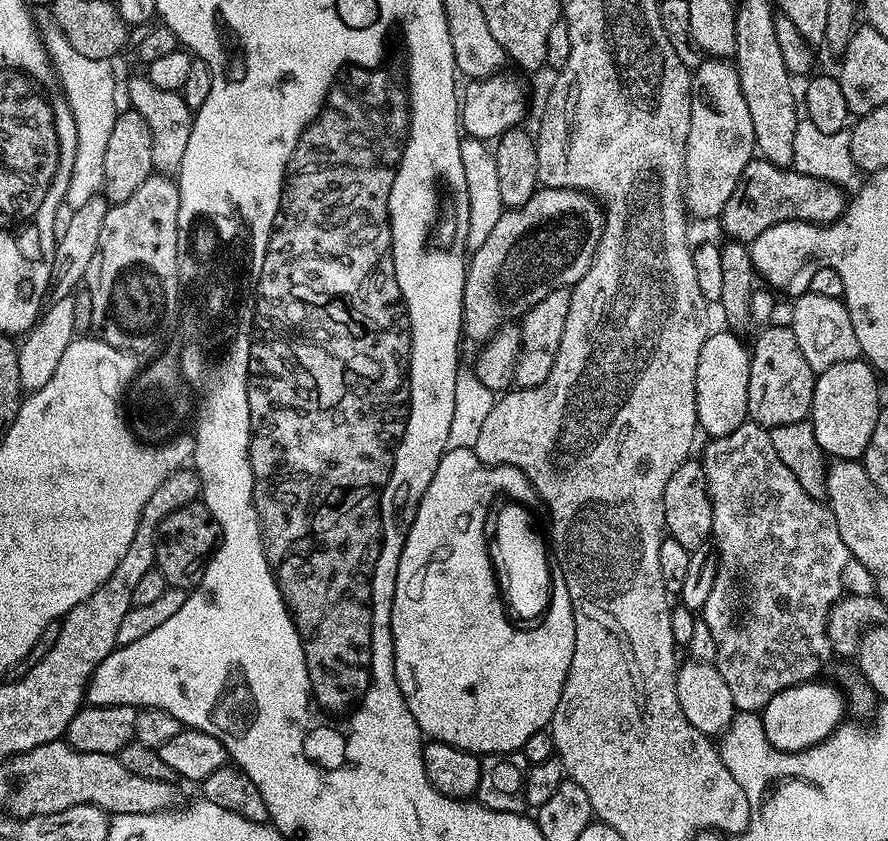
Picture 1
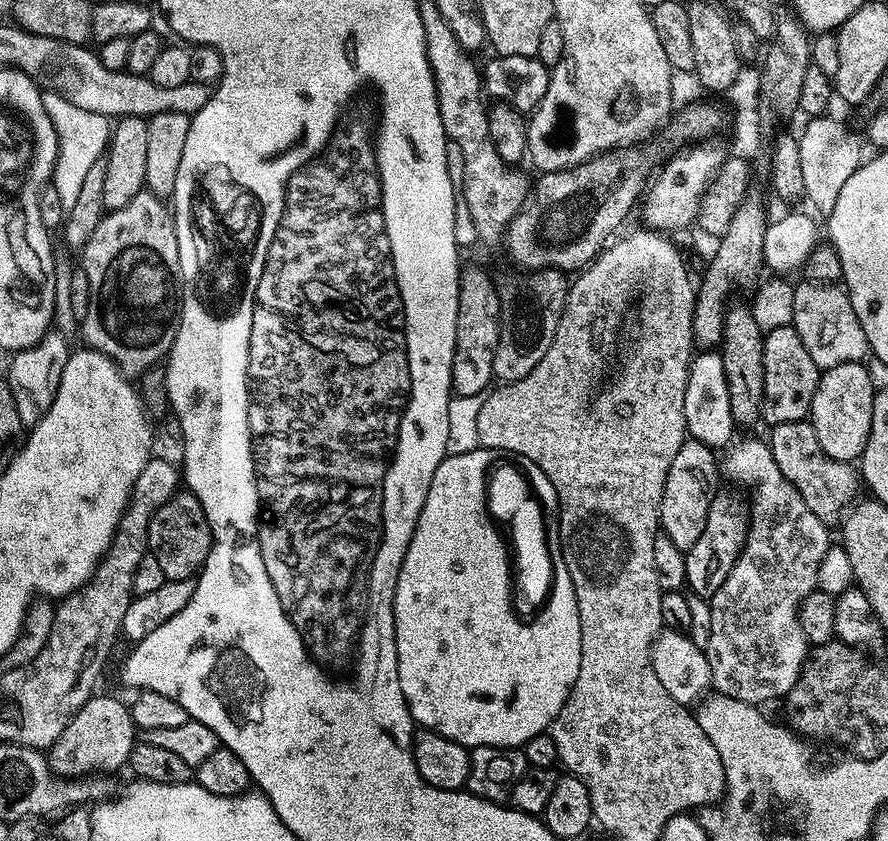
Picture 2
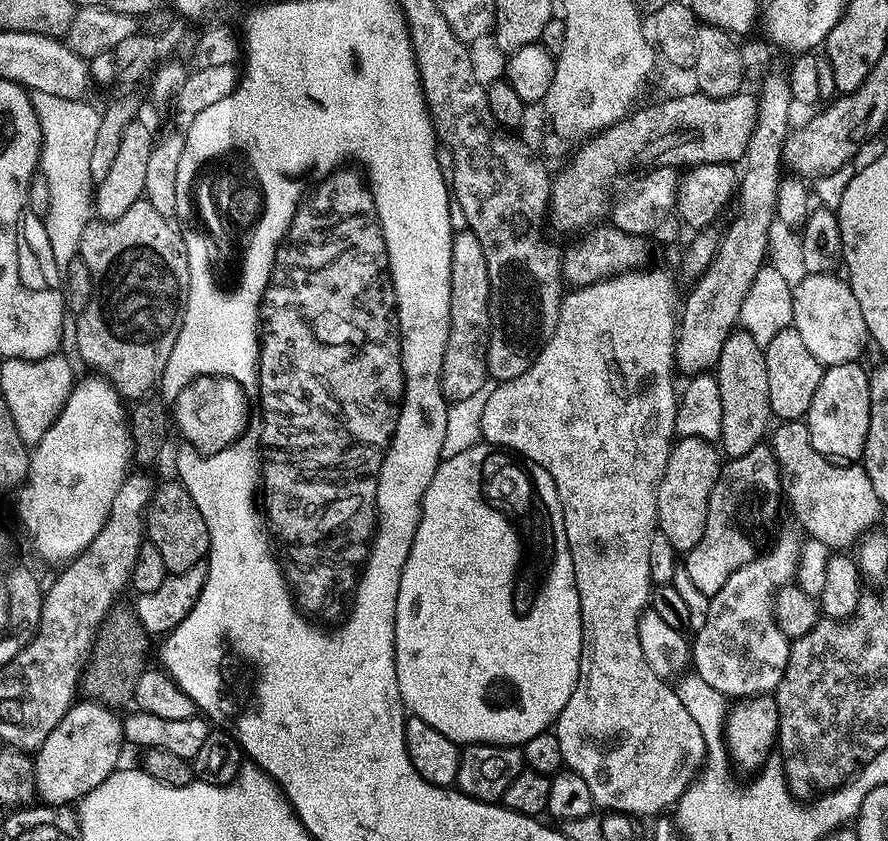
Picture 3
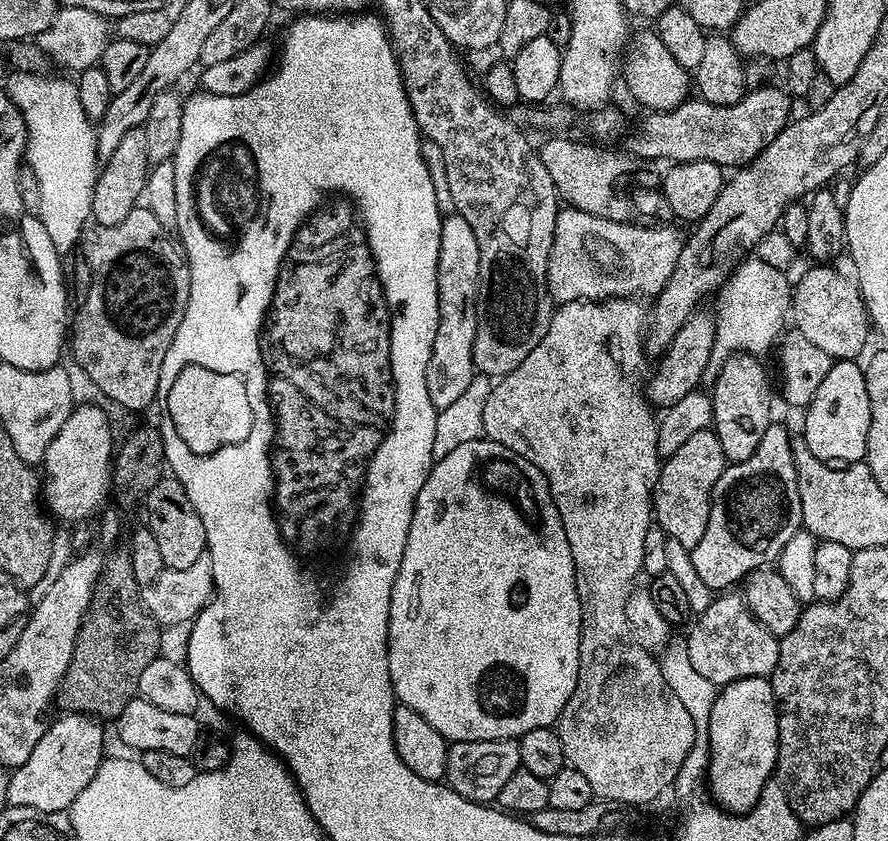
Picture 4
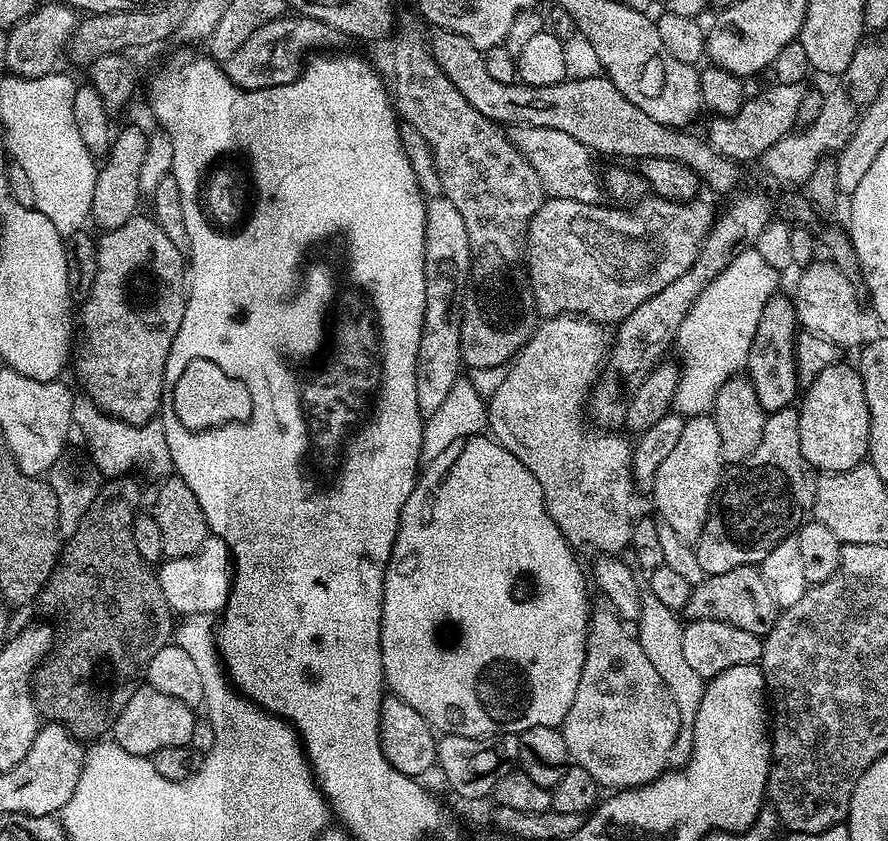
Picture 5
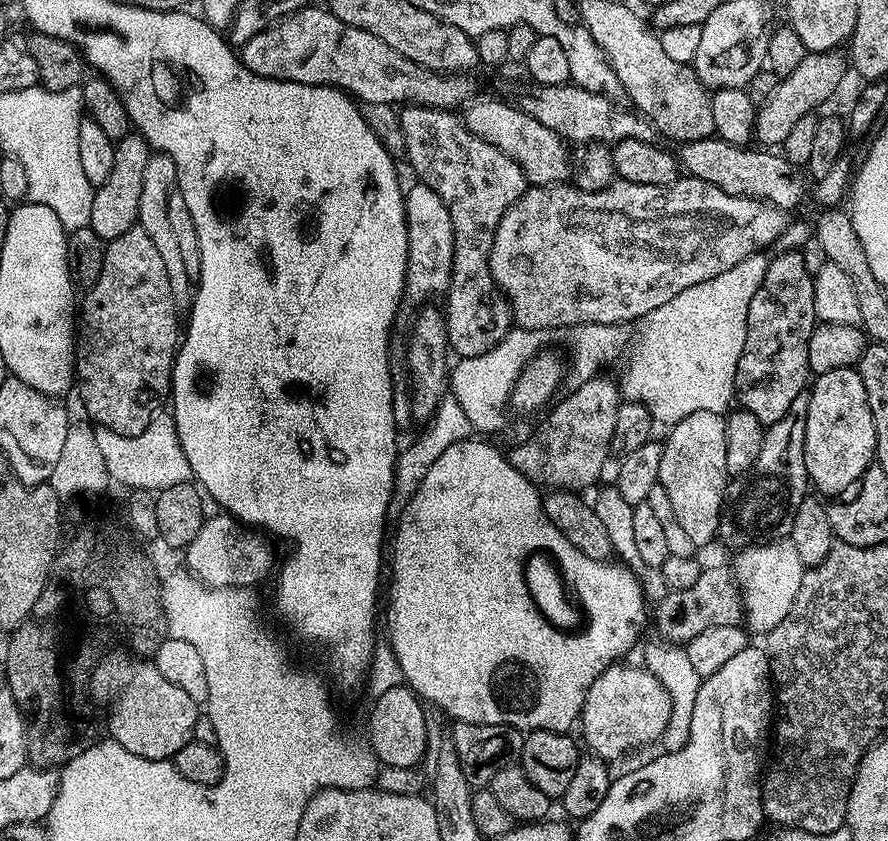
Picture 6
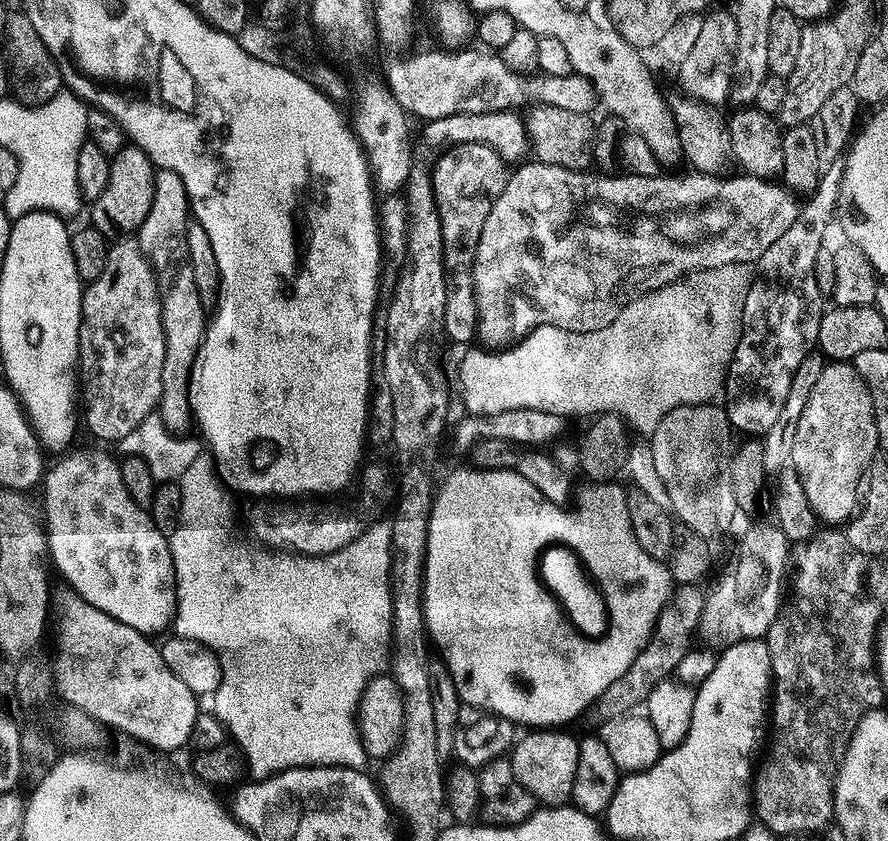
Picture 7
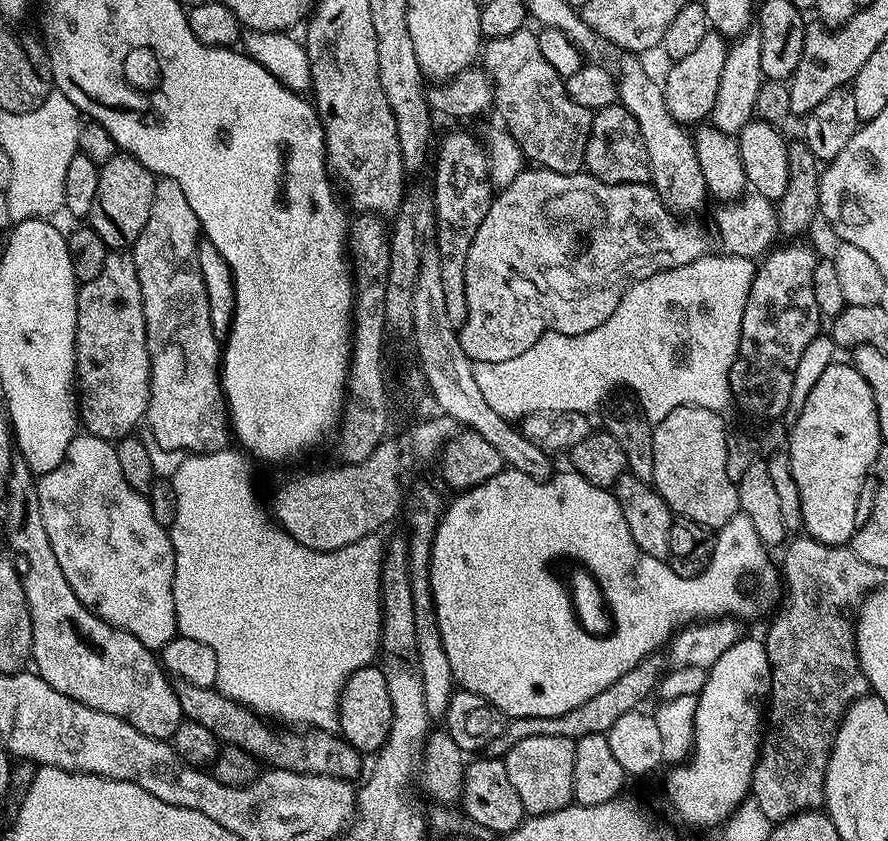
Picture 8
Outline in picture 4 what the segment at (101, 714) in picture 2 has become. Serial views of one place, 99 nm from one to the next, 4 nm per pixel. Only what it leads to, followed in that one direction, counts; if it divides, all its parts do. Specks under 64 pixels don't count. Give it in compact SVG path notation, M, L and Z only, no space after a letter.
M60 714L38 738L38 746L30 750L30 758L11 769L7 803L14 808L37 808L43 812L68 812L72 803L90 786L90 778L98 774L106 759L104 728L99 719L87 714Z

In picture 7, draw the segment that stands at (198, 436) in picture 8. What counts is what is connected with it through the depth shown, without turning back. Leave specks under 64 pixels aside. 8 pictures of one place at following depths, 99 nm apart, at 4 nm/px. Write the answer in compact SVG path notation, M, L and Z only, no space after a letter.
M159 169L154 178L154 198L146 222L142 222L138 233L140 249L148 253L152 269L156 272L156 283L160 286L160 305L164 337L166 338L166 362L162 368L162 394L158 411L165 424L175 433L183 433L190 424L188 407L188 373L200 349L206 323L206 301L198 294L194 282L194 270L188 261L186 226L190 219L186 186L174 170Z

